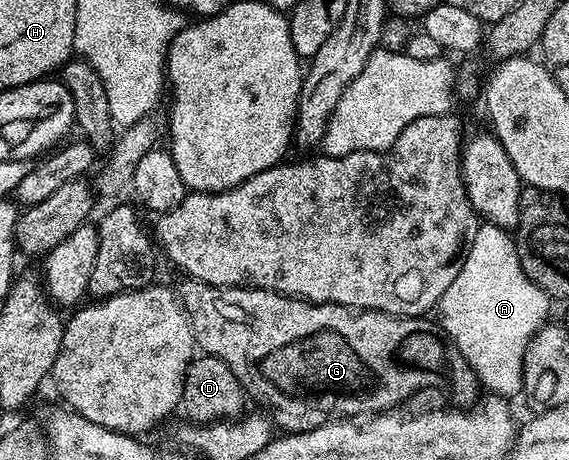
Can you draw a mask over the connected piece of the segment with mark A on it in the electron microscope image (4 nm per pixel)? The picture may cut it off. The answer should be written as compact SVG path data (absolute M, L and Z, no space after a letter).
M483 223L474 230L462 254L457 275L439 300L437 313L443 316L442 332L454 345L456 352L469 363L482 388L498 397L514 399L523 391L523 360L528 343L536 330L548 320L547 312L551 304L553 301L547 292L525 275L514 236L506 229Z

